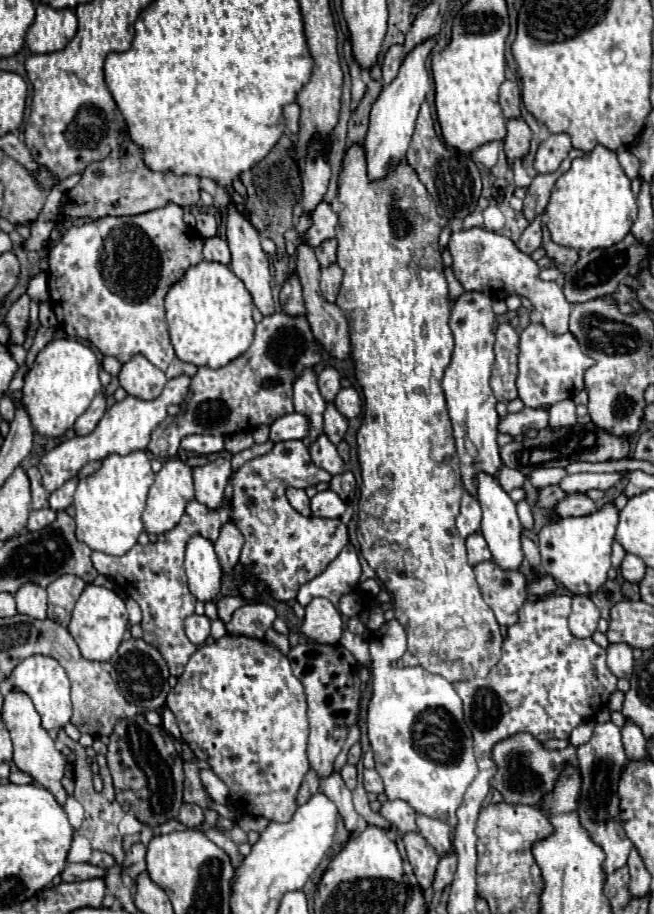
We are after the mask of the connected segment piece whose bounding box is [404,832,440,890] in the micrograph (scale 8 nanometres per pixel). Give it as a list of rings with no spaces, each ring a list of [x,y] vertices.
[[[408,832],[404,836],[404,844],[406,844],[408,862],[412,864],[412,870],[418,878],[418,884],[424,890],[430,888],[434,882],[436,864],[440,860],[440,856],[436,854],[436,850],[432,850],[432,846],[418,832]]]

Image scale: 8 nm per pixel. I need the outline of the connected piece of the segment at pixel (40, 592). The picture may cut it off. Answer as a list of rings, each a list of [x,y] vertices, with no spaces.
[[[26,582],[24,586],[20,586],[14,598],[20,614],[28,614],[40,620],[46,618],[46,590],[42,586],[36,586],[34,582]]]

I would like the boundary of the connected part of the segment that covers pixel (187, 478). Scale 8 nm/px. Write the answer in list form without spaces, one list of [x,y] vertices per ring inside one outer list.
[[[168,460],[164,462],[162,470],[156,474],[156,480],[150,488],[150,494],[148,494],[148,502],[146,502],[146,510],[142,514],[142,522],[144,522],[144,528],[148,534],[164,534],[168,530],[172,530],[182,514],[184,514],[184,508],[186,504],[194,498],[194,484],[192,484],[192,468],[188,468],[184,462],[180,460]]]

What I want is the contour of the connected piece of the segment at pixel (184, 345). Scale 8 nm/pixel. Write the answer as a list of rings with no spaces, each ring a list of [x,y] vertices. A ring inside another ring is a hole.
[[[202,260],[190,266],[180,282],[166,294],[166,320],[176,356],[194,366],[222,368],[244,354],[254,338],[252,296],[244,282],[220,262]]]

